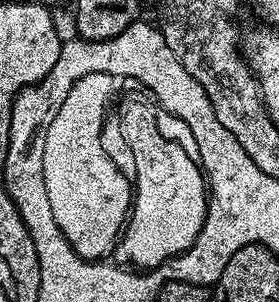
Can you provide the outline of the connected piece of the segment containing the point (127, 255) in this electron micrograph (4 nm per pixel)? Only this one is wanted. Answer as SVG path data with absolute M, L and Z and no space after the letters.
M140 96L129 97L121 105L121 133L133 156L137 181L135 177L135 196L127 224L115 246L115 261L121 267L148 271L178 257L201 232L207 208L207 182L200 164L180 140L163 139L157 121L159 113L151 107L148 96Z

